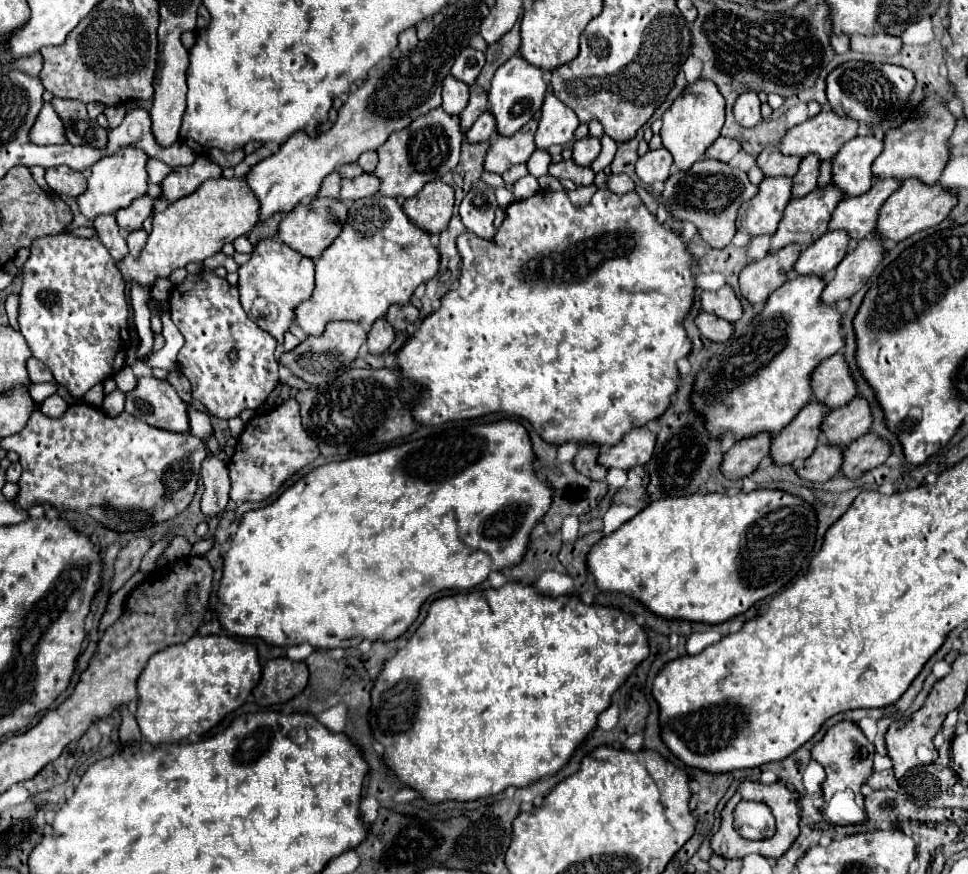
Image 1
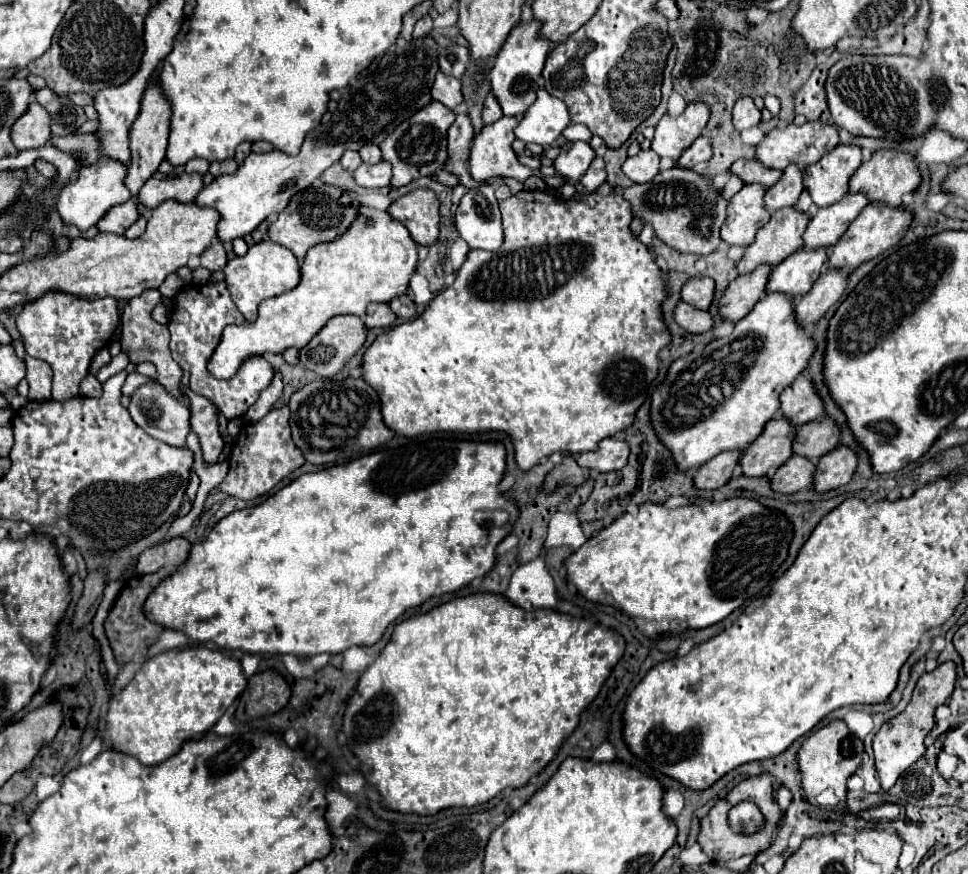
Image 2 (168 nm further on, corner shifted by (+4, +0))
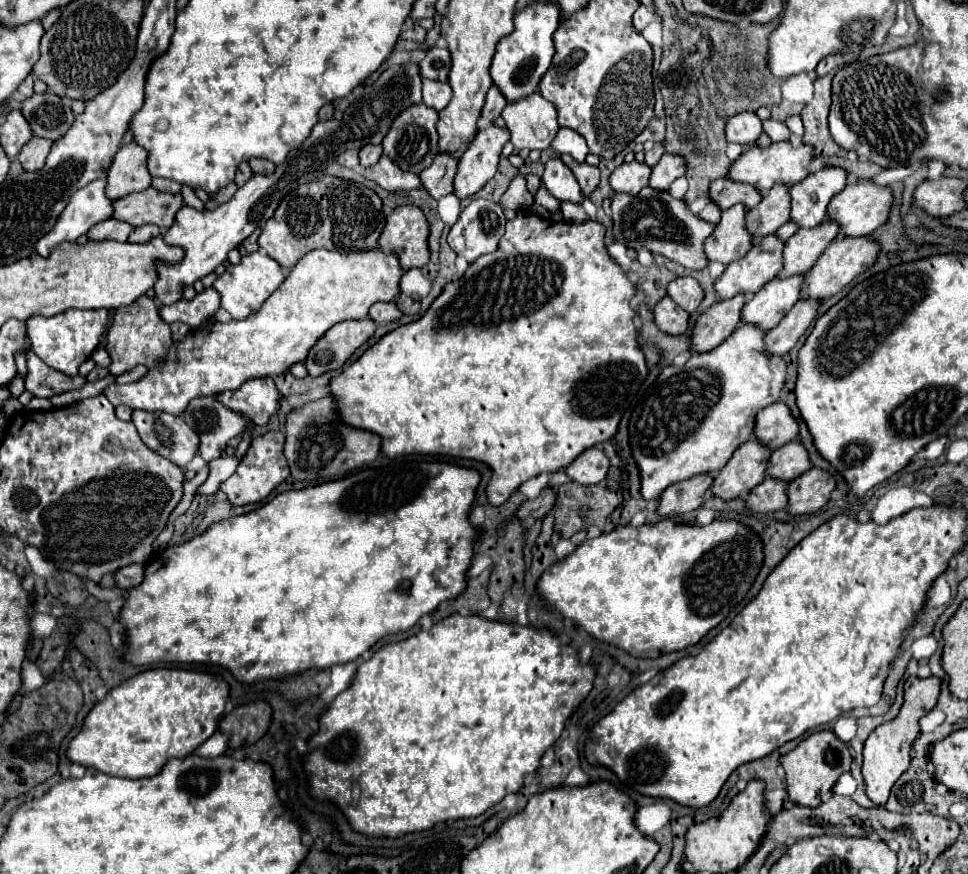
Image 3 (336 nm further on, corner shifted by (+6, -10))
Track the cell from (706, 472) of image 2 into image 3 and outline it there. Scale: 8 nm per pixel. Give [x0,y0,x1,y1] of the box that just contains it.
[656,475,712,517]

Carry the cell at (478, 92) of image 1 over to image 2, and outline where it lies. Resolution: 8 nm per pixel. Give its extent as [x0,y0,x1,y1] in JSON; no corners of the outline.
[446,113,485,189]

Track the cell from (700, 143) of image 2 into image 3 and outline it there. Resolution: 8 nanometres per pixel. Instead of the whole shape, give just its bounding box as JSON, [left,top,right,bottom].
[650,153,684,191]

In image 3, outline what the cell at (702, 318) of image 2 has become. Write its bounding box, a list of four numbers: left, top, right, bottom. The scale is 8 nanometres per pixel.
[652,297,688,335]

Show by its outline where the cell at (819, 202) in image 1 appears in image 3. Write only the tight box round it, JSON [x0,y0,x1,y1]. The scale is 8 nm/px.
[714,235,782,299]

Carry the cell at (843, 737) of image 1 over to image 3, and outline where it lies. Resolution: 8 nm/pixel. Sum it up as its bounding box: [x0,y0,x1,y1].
[780,731,852,807]

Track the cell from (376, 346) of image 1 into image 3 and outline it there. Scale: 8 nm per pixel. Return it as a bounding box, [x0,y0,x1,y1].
[370,301,402,325]

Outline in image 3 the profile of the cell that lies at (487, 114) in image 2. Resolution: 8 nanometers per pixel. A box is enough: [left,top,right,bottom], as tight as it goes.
[482,85,508,121]

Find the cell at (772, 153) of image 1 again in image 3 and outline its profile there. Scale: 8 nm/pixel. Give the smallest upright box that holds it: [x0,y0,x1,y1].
[708,177,762,209]

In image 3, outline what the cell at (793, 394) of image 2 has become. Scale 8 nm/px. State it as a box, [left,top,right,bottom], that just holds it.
[754,403,798,449]

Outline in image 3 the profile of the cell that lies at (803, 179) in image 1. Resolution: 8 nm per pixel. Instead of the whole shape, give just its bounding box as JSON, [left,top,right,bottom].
[746,185,788,237]

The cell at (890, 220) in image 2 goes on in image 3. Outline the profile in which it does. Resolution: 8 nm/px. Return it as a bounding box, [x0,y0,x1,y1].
[800,237,878,301]

